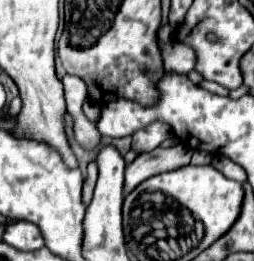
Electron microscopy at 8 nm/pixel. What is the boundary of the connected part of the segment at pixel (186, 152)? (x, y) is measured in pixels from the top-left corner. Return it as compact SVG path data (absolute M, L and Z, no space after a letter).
M178 144L172 148L154 148L152 152L140 154L132 164L126 166L126 182L124 182L124 194L130 194L142 180L148 180L150 176L158 176L162 172L170 172L176 168L182 168L190 164L192 148L186 144Z

